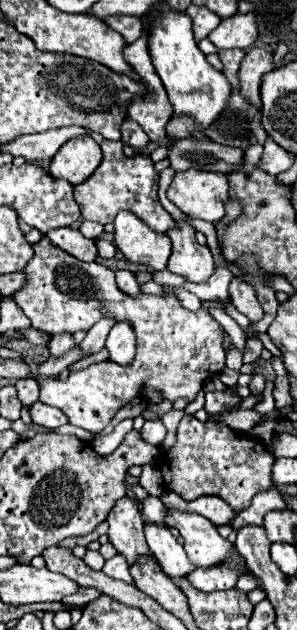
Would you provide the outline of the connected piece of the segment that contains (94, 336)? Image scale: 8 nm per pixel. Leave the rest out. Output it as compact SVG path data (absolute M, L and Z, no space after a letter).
M104 318L104 320L100 320L98 324L94 324L94 326L88 330L86 338L80 342L80 350L84 352L84 356L96 354L96 352L100 352L100 350L104 348L104 336L108 336L108 332L110 332L112 326L114 326L112 320Z

